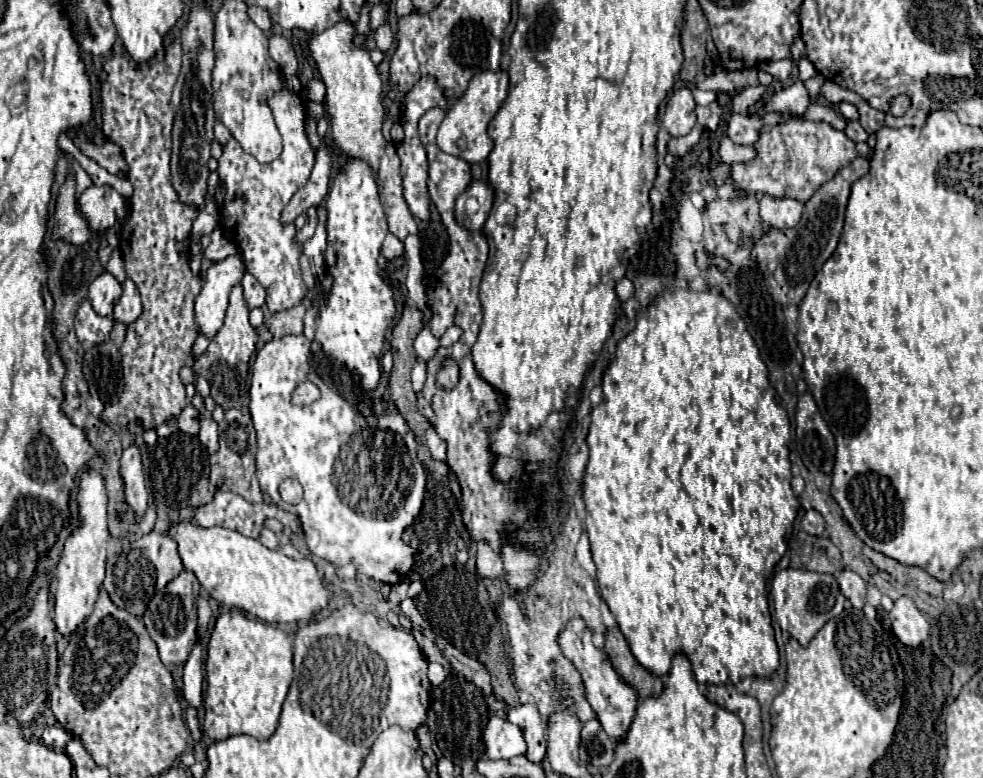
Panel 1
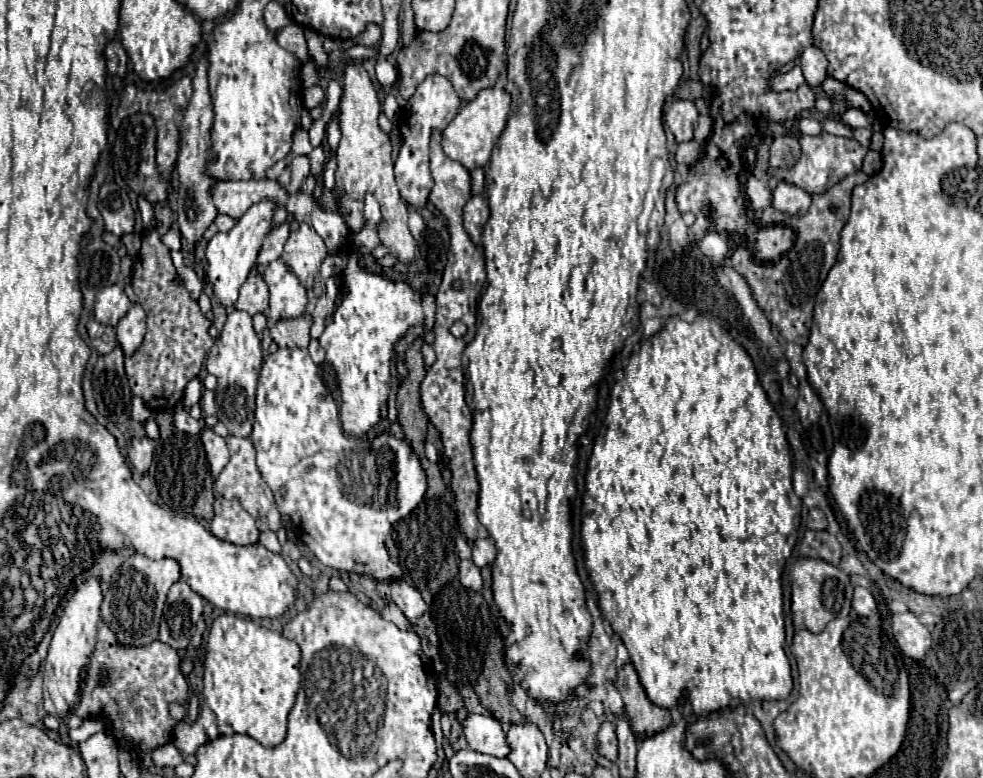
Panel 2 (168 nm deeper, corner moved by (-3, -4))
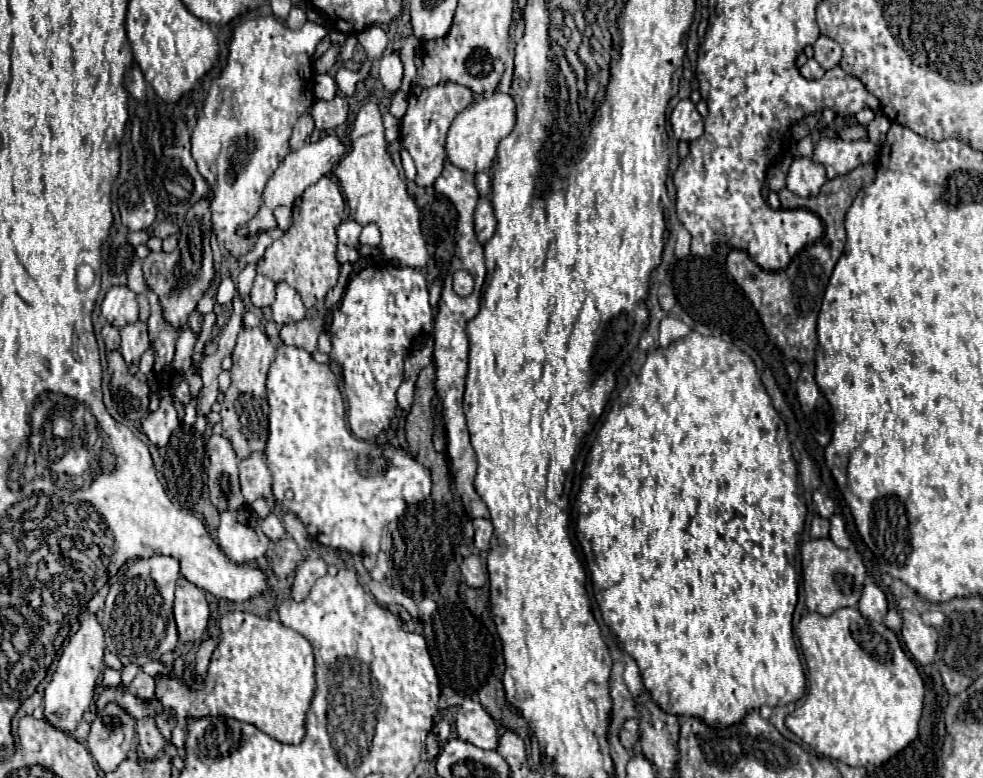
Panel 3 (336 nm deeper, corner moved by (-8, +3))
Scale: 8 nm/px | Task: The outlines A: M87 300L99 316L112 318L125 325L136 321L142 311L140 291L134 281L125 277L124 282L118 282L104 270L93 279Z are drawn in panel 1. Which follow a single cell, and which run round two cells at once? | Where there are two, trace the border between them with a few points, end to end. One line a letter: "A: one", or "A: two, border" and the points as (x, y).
A: two, border (121, 283), (120, 295), (112, 308), (112, 317)

